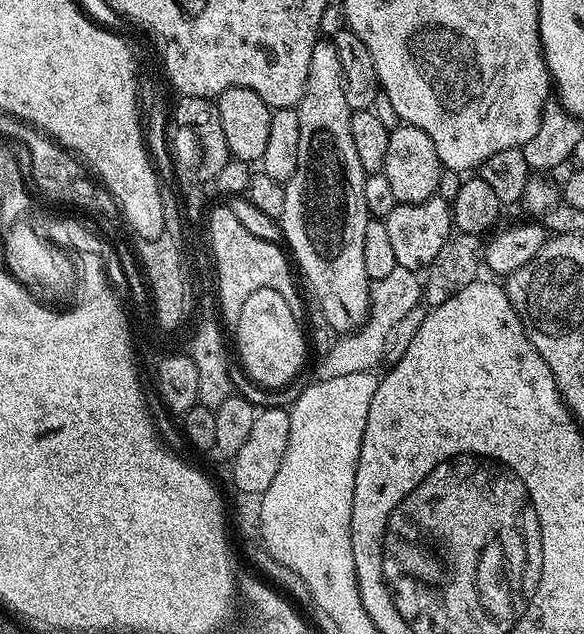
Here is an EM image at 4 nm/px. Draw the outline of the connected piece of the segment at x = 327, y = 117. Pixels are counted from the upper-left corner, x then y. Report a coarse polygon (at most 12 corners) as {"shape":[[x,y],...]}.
{"shape":[[308,54],[279,227],[337,334],[363,328],[371,218],[343,66]]}

